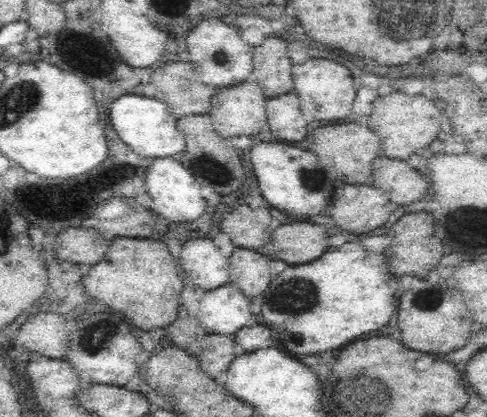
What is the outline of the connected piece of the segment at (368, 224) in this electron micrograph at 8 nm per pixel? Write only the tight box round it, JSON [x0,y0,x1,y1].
[330,184,391,234]

